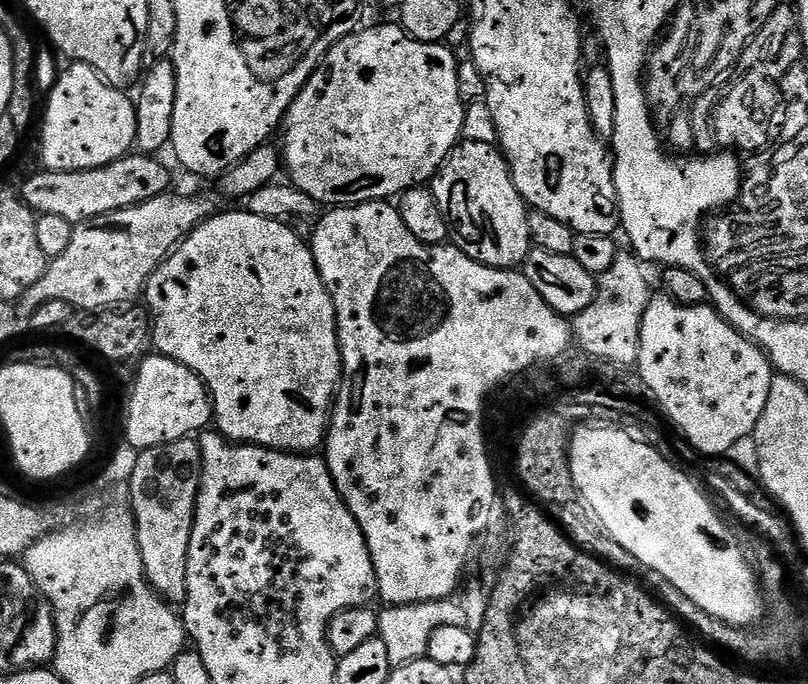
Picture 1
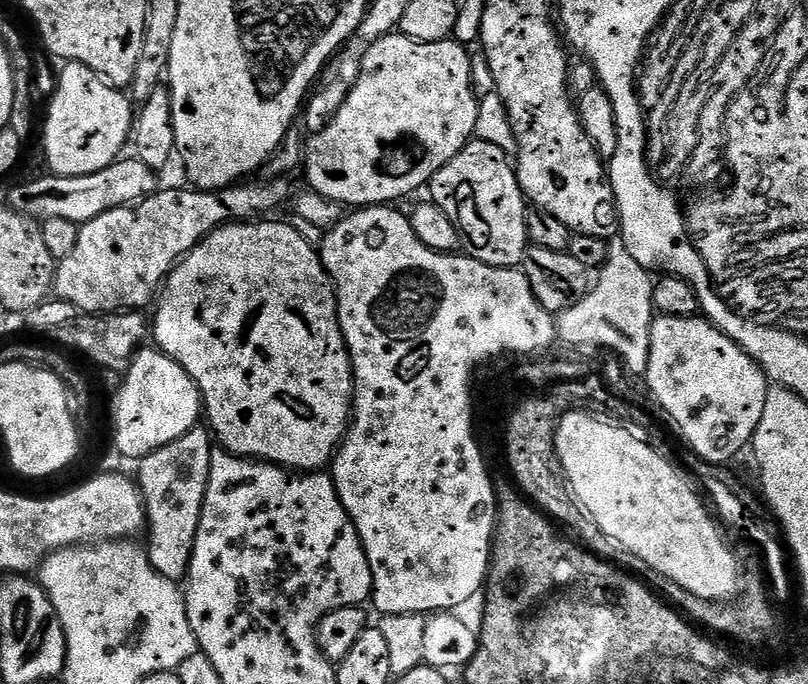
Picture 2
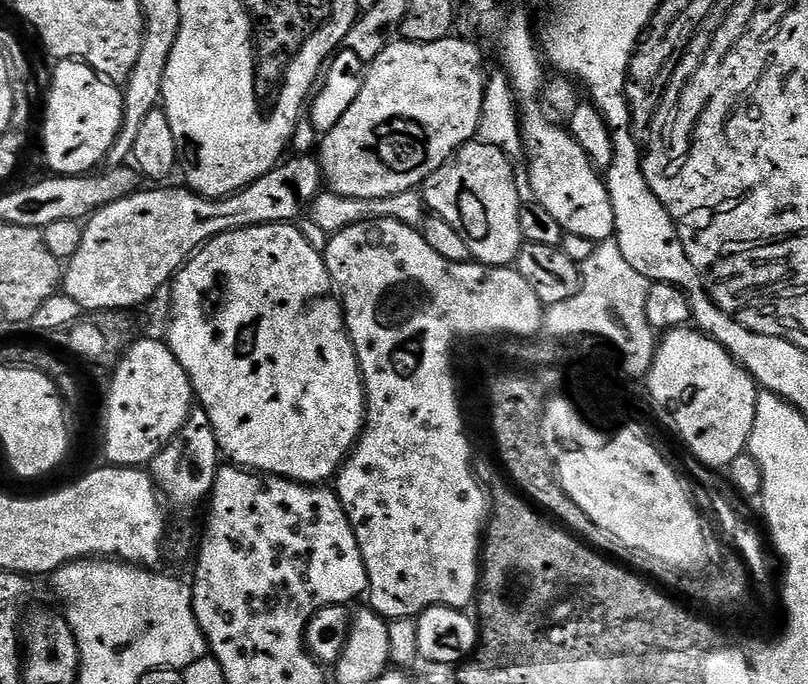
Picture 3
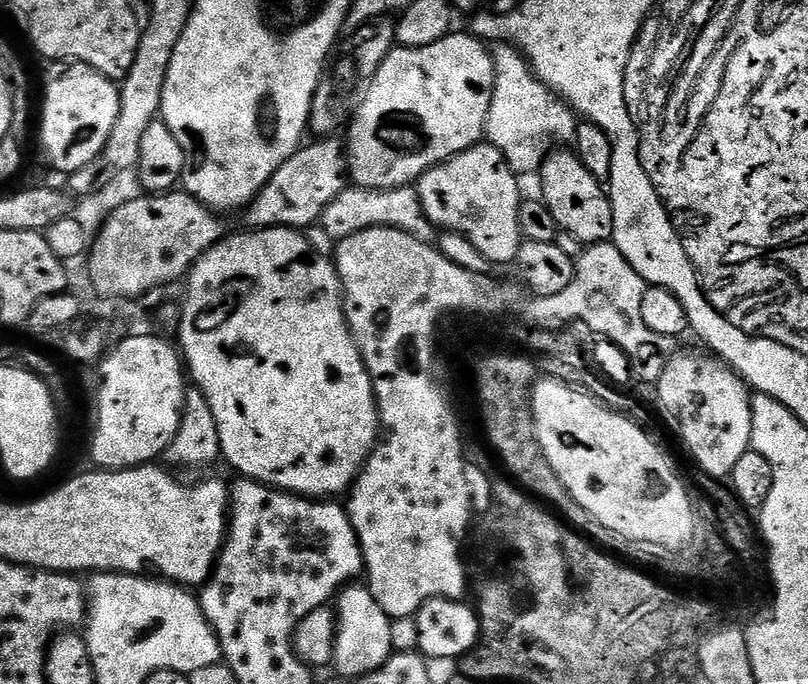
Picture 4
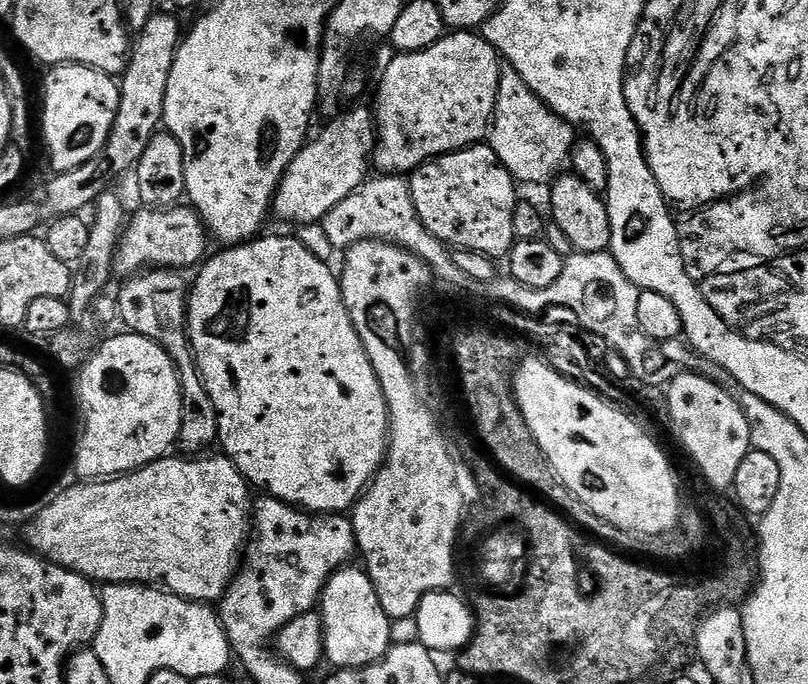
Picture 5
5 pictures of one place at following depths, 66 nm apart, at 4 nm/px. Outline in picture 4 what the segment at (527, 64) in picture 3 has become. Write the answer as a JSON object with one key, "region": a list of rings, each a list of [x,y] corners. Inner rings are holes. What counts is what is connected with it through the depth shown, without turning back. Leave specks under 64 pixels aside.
{"region":[[[556,150],[544,160],[538,173],[539,195],[544,205],[554,214],[554,222],[561,232],[574,234],[585,246],[602,244],[612,238],[612,202],[605,185],[600,184],[586,166],[576,157],[575,151]]]}

